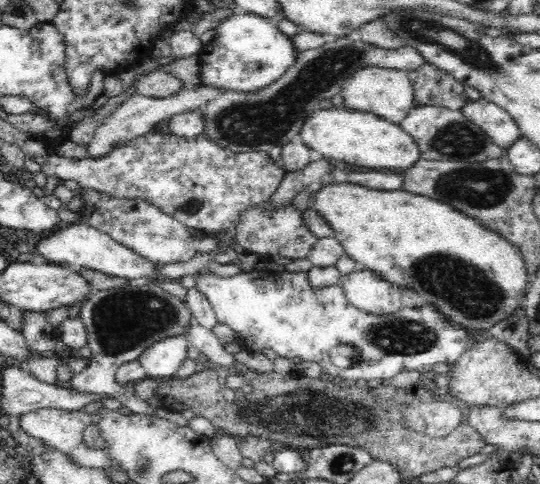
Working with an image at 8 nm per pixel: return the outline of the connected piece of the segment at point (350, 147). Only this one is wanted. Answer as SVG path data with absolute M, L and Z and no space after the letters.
M347 108L318 109L306 119L300 129L302 143L319 157L356 163L368 169L410 170L422 157L419 144L396 123L389 123L373 114Z

